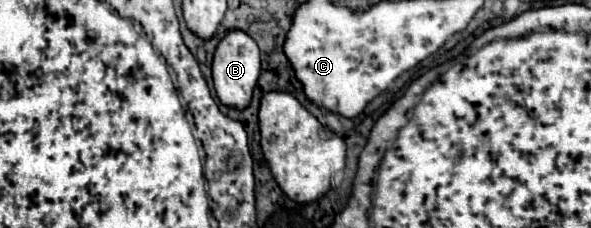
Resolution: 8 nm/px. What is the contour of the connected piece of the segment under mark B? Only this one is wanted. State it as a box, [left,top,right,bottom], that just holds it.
[211,30,261,108]

